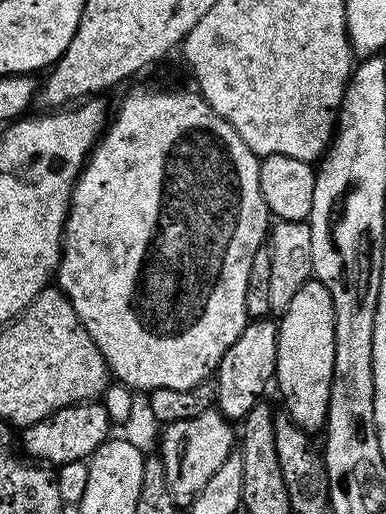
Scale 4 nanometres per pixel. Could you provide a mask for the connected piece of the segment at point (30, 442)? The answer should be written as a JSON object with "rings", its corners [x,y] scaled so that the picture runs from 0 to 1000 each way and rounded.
{"rings":[[[262,782],[179,786],[62,835],[65,874],[60,872],[60,879],[67,889],[96,899],[114,899],[127,907],[189,903],[210,893],[218,897],[241,885],[269,856],[285,854],[282,833],[288,833],[288,819]]]}

